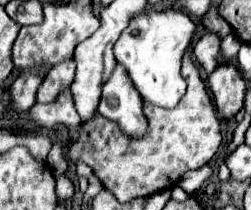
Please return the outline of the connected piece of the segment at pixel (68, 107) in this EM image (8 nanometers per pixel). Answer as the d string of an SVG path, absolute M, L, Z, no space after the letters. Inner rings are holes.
M69 87L63 89L53 103L33 105L29 109L29 119L35 121L41 127L65 125L71 139L77 137L77 127L81 123L77 111L75 111L75 103L73 103L73 95L71 95L71 89Z

